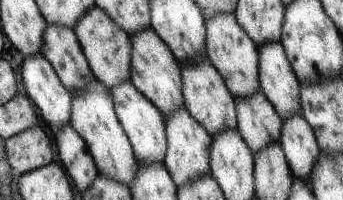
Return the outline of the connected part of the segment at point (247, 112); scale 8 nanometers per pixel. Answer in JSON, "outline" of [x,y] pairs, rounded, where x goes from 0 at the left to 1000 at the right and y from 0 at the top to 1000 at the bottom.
{"outline":[[[752,455],[741,480],[720,490],[685,490],[685,505],[691,515],[697,600],[691,650],[706,670],[711,705],[732,730],[741,770],[749,770],[770,740],[781,740],[790,720],[816,715],[825,595],[813,580],[802,530],[790,520],[767,455]]]}

